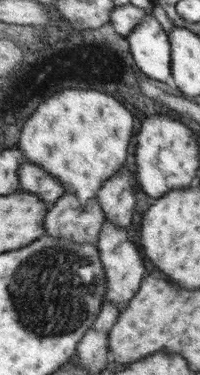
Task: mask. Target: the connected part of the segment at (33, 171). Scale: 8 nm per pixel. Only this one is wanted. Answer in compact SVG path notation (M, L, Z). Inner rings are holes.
M28 162L18 168L18 180L24 192L36 194L42 202L48 205L54 204L64 194L62 183L58 183L54 176L44 172L40 166L36 168Z

